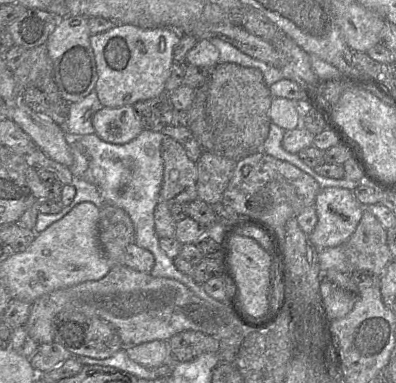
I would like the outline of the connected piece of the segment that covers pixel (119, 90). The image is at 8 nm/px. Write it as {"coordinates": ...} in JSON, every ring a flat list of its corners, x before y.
{"coordinates":[[116,24,114,28,96,35,91,35,90,42,94,52,98,80,95,86,98,99,103,107,116,108,125,105,133,106,136,102,148,100,164,93,165,84,174,64,173,51,179,43,181,34,168,27,151,29,134,25]]}

